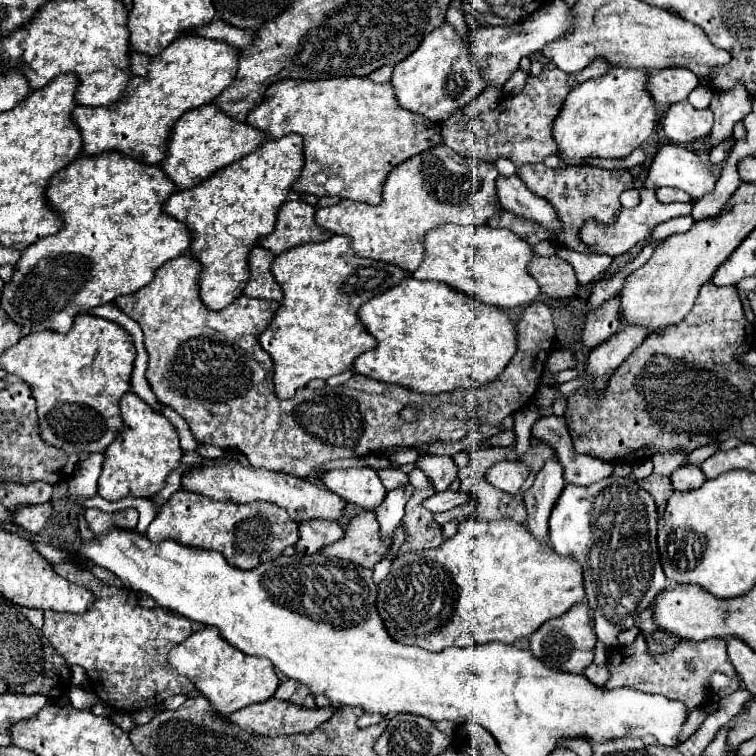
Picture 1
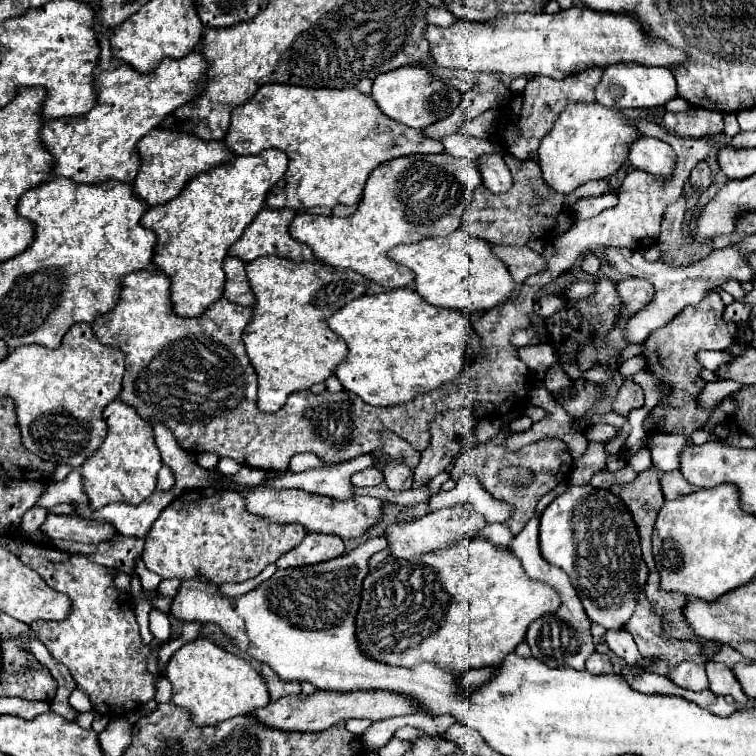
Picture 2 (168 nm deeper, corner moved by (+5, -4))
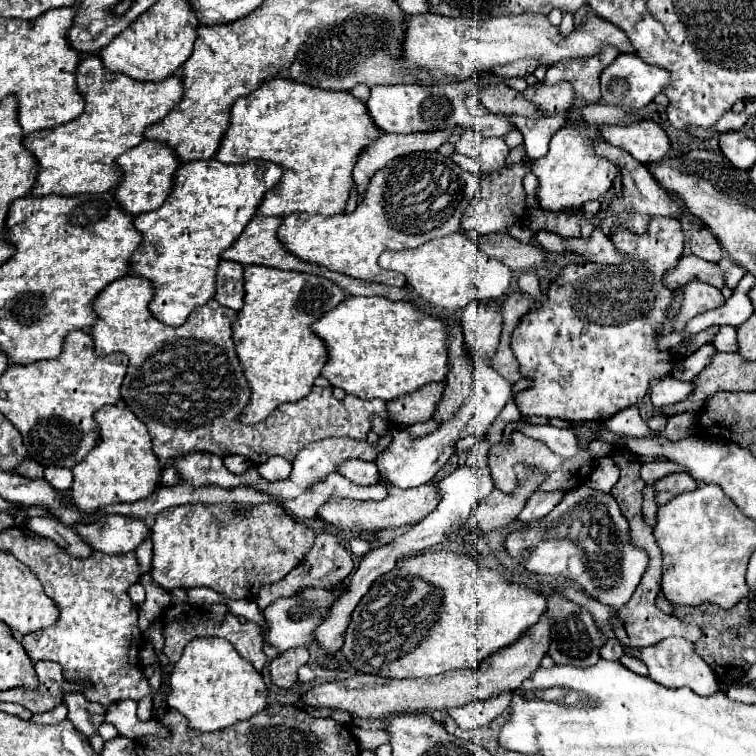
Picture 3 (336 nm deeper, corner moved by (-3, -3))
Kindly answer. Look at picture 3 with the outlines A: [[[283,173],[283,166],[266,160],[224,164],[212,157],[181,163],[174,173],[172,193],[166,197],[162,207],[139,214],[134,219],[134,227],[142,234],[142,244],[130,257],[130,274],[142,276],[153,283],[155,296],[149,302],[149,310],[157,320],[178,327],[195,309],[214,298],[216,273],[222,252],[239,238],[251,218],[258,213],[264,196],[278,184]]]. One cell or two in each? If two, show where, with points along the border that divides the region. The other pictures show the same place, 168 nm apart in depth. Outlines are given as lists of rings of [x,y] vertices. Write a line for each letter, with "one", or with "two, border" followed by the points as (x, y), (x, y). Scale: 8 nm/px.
A: one

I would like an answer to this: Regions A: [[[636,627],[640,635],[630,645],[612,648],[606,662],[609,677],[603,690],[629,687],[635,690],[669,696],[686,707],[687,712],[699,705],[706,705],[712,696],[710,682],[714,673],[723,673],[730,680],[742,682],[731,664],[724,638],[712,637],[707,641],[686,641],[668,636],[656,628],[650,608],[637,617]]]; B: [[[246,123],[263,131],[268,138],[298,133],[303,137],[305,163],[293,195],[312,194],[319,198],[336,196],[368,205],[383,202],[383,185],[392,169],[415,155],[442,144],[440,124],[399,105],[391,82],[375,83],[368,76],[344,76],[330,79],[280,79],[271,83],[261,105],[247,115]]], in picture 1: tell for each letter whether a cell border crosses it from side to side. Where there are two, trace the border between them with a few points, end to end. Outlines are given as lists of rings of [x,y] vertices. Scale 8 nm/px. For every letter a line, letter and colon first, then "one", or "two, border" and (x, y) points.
A: two, border (640, 635), (644, 638), (649, 653), (654, 657), (669, 652), (680, 640)
B: one

